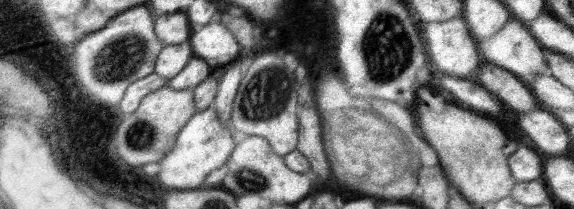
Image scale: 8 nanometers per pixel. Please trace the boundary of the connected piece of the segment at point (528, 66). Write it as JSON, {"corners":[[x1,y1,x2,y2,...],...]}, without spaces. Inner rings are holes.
{"corners":[[516,19,506,21,504,27,498,29,494,35,490,35,486,39,478,39,476,47,478,47,478,53,484,61,490,61,502,69,508,69,524,83,532,83,534,77,538,77,538,75,550,75,550,69,548,69,546,61,542,59,542,53,544,53,542,45,530,33,528,25,524,25,522,21,516,21]]}

